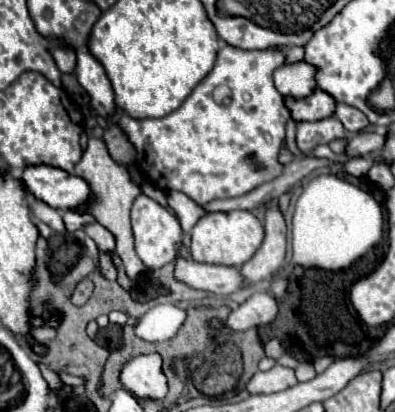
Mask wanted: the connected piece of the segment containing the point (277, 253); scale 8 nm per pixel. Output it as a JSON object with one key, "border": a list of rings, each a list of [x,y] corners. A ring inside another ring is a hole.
{"border":[[[277,205],[267,207],[265,211],[265,239],[257,253],[241,267],[241,273],[245,277],[245,283],[257,283],[261,279],[271,277],[285,259],[285,241],[287,225],[283,219],[283,213]]]}

